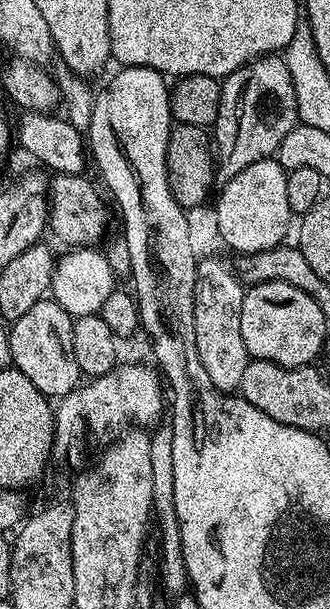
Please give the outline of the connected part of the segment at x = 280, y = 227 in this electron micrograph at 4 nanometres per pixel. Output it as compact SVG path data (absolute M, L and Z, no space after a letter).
M275 157L258 160L250 168L242 168L238 176L219 187L216 198L216 230L220 238L236 250L237 255L266 252L281 245L288 234L294 215L286 197L288 171Z

